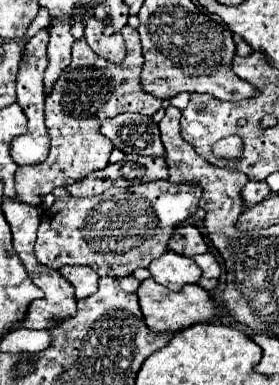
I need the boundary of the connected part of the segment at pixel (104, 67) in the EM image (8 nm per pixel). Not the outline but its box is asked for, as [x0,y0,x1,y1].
[16,26,162,206]

